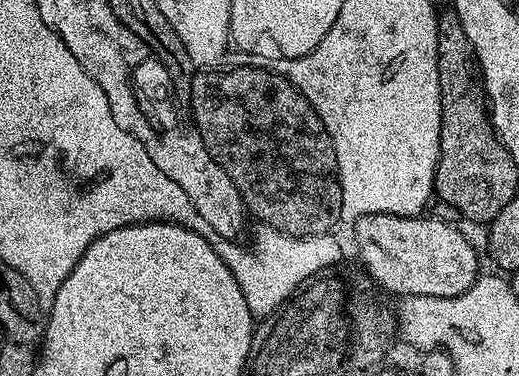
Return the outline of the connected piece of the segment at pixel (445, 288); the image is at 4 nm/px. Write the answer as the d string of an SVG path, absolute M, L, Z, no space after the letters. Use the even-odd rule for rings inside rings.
M368 214L360 218L352 227L357 237L357 254L362 262L360 265L382 291L390 290L396 296L459 296L467 292L467 288L471 288L479 276L477 250L469 243L468 236L456 230L451 223L441 218L425 217Z

